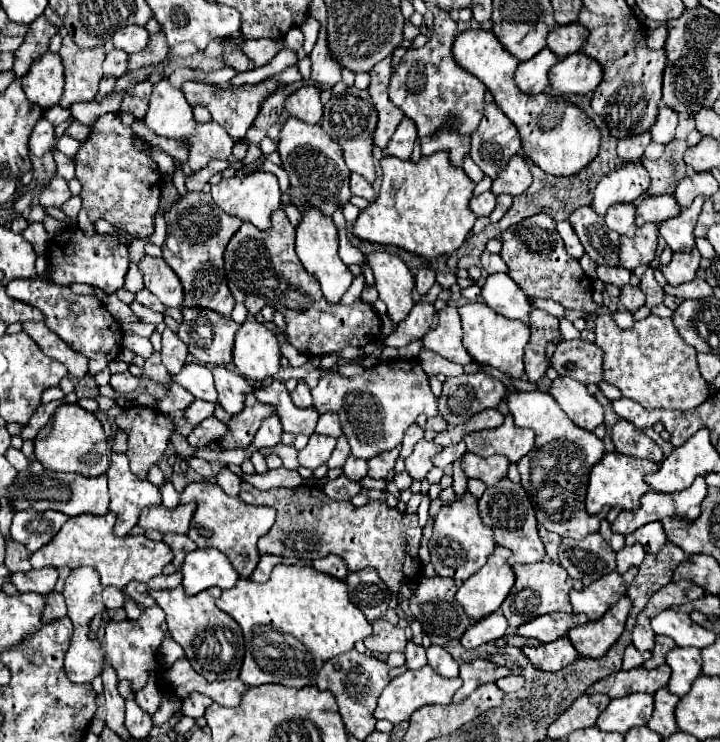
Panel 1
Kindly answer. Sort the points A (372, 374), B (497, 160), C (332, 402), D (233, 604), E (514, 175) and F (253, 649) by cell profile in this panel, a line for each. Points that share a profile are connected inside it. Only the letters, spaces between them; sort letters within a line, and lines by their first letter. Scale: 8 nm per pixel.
A C
B
D F
E

